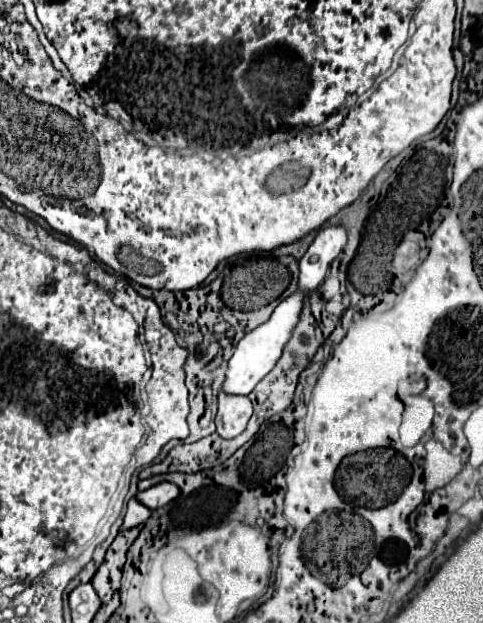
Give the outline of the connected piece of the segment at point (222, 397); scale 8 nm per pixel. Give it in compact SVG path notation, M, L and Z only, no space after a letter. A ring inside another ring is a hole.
M219 391L217 401L219 401L219 411L215 417L217 433L225 439L233 439L247 427L247 421L253 415L251 399L247 395L239 397L239 395L225 395L223 391Z

